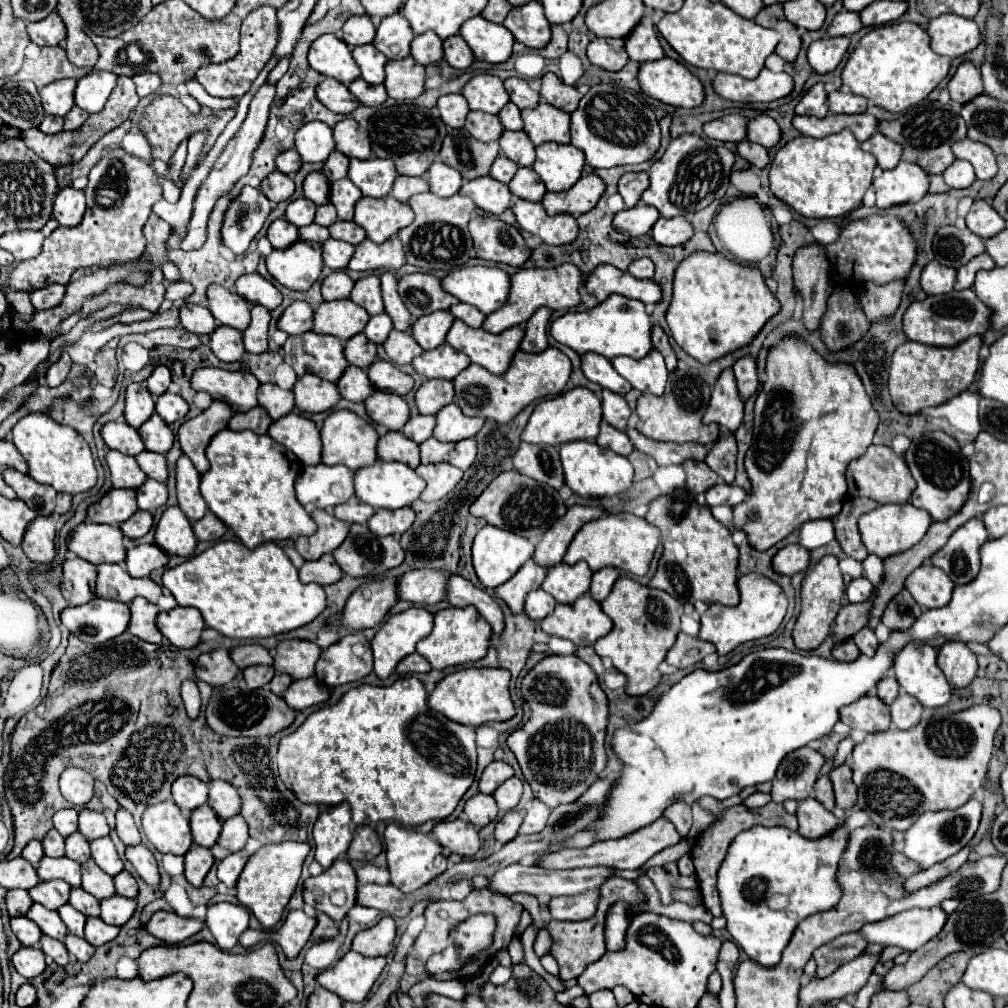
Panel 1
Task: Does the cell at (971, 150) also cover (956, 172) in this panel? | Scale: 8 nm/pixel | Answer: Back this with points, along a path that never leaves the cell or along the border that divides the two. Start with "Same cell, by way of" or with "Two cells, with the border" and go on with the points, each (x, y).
Two cells, with the border (956, 158), (969, 161), (969, 163), (971, 163), (971, 165), (973, 166), (976, 178)

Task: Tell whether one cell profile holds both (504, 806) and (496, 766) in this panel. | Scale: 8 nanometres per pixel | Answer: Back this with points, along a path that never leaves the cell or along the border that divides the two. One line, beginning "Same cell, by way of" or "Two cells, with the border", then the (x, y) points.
Two cells, with the border (493, 794), (497, 787), (500, 787), (503, 783), (506, 783), (511, 777), (514, 777), (515, 775)

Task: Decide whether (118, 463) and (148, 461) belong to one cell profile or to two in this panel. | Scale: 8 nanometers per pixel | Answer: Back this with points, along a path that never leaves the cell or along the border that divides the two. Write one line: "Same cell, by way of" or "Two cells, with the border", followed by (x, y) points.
Two cells, with the border (134, 456), (135, 461), (137, 461), (137, 465), (139, 465), (141, 471), (143, 471), (143, 473), (145, 473), (145, 475), (147, 475), (148, 478)

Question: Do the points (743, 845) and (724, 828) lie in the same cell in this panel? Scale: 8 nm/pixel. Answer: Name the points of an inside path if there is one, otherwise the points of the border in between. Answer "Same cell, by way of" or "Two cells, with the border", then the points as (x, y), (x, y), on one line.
Two cells, with the border (718, 876), (719, 867), (725, 860), (729, 845), (735, 840), (735, 837), (739, 836), (739, 833), (748, 831), (756, 826), (778, 826)

